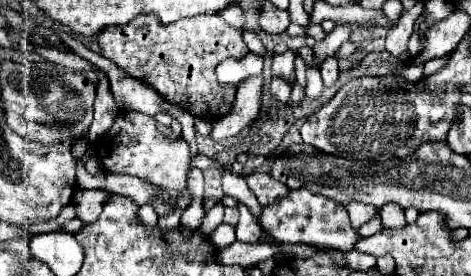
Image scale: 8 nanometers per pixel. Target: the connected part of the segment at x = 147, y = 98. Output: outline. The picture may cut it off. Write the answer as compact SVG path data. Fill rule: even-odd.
M59 35L61 37L61 41L63 43L67 43L77 55L81 55L81 57L85 57L85 59L89 59L93 65L97 65L97 67L101 67L105 73L107 73L107 79L109 79L109 83L111 83L111 93L113 93L113 97L115 97L115 103L121 107L121 109L135 109L135 111L141 111L141 113L147 113L147 115L155 115L157 111L163 111L163 113L167 113L167 115L171 115L171 117L175 117L179 123L181 123L181 127L183 127L183 139L187 141L187 145L189 145L189 151L191 151L191 155L197 155L197 139L195 139L195 117L189 113L189 111L183 111L179 105L175 105L175 103L171 103L171 101L167 101L163 95L159 95L151 85L147 85L147 83L143 83L143 81L139 81L139 79L133 79L133 77L129 77L123 69L119 69L115 63L111 63L109 59L105 59L103 55L97 55L97 53L93 53L91 49L87 49L85 45L81 45L81 43L77 43L77 41L73 41L69 35Z

